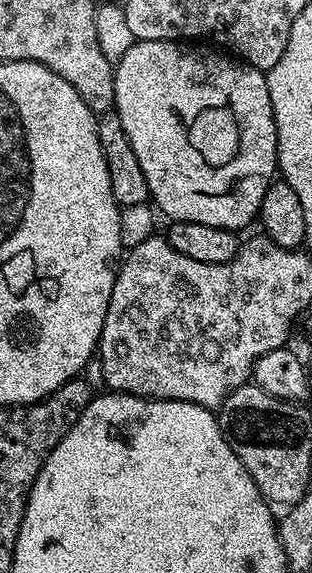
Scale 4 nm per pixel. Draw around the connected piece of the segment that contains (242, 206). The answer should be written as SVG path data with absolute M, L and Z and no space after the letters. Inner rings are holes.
M139 40L130 46L120 60L116 61L113 70L115 82L115 110L123 122L123 130L127 130L127 142L131 142L131 150L135 150L135 158L139 158L139 167L143 169L143 178L147 178L149 199L156 211L169 216L170 221L203 222L203 226L219 226L230 230L242 230L249 223L258 219L263 202L263 194L267 194L269 185L278 175L277 166L277 127L275 114L271 106L271 94L265 81L266 73L255 70L244 62L235 62L229 54L217 52L184 52L180 43L172 40Z

